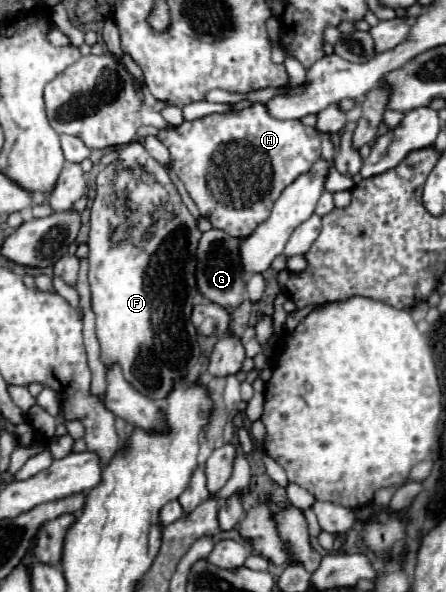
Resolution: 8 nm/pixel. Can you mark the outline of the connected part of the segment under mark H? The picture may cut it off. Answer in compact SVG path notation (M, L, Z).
M254 103L242 111L214 113L202 119L184 121L178 127L160 129L158 139L170 149L174 157L174 171L186 185L186 191L196 201L202 217L210 217L214 229L226 231L230 237L248 237L272 211L274 201L280 193L294 183L300 175L310 173L312 165L322 159L320 153L320 133L314 127L302 125L302 121L280 121L270 117L264 103Z

